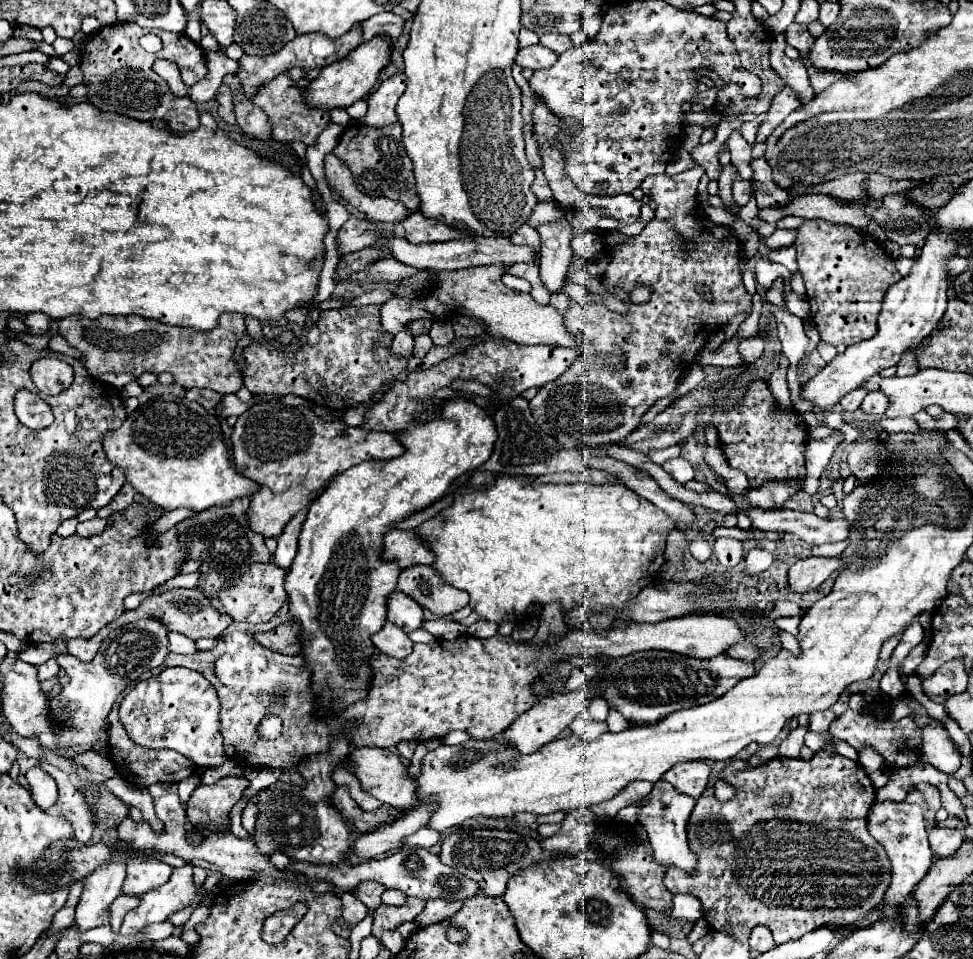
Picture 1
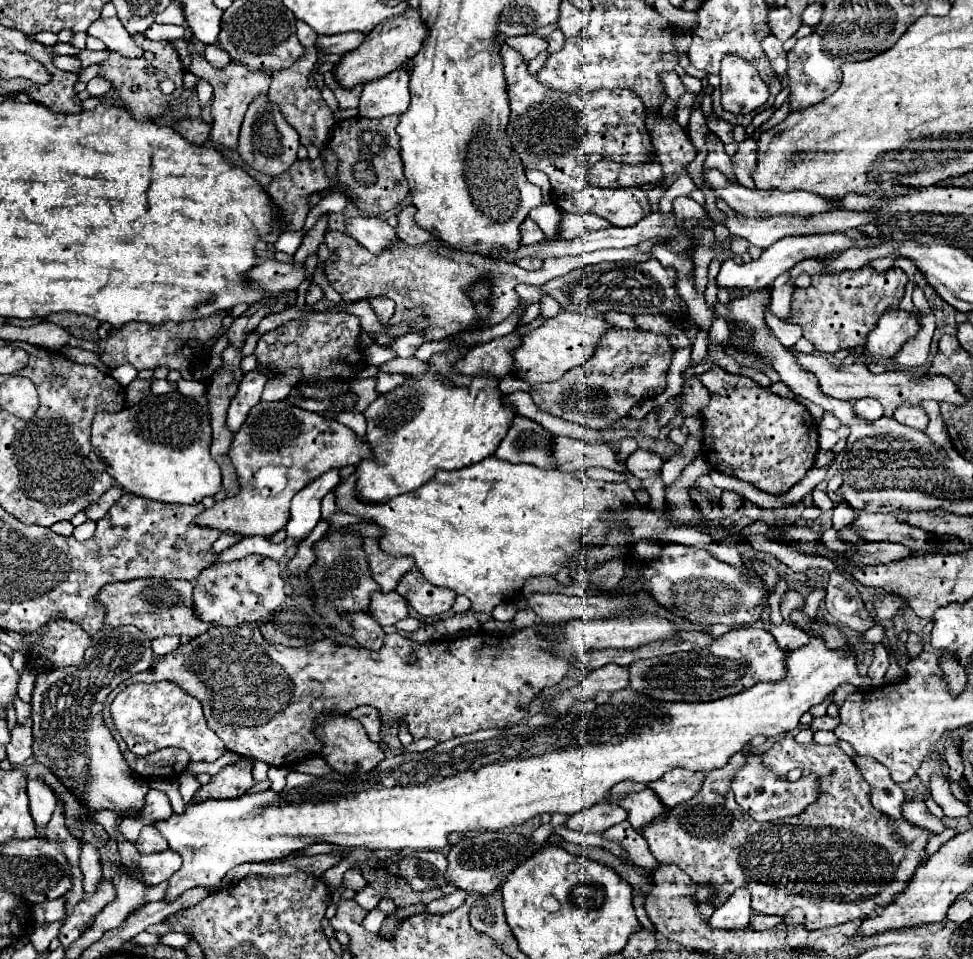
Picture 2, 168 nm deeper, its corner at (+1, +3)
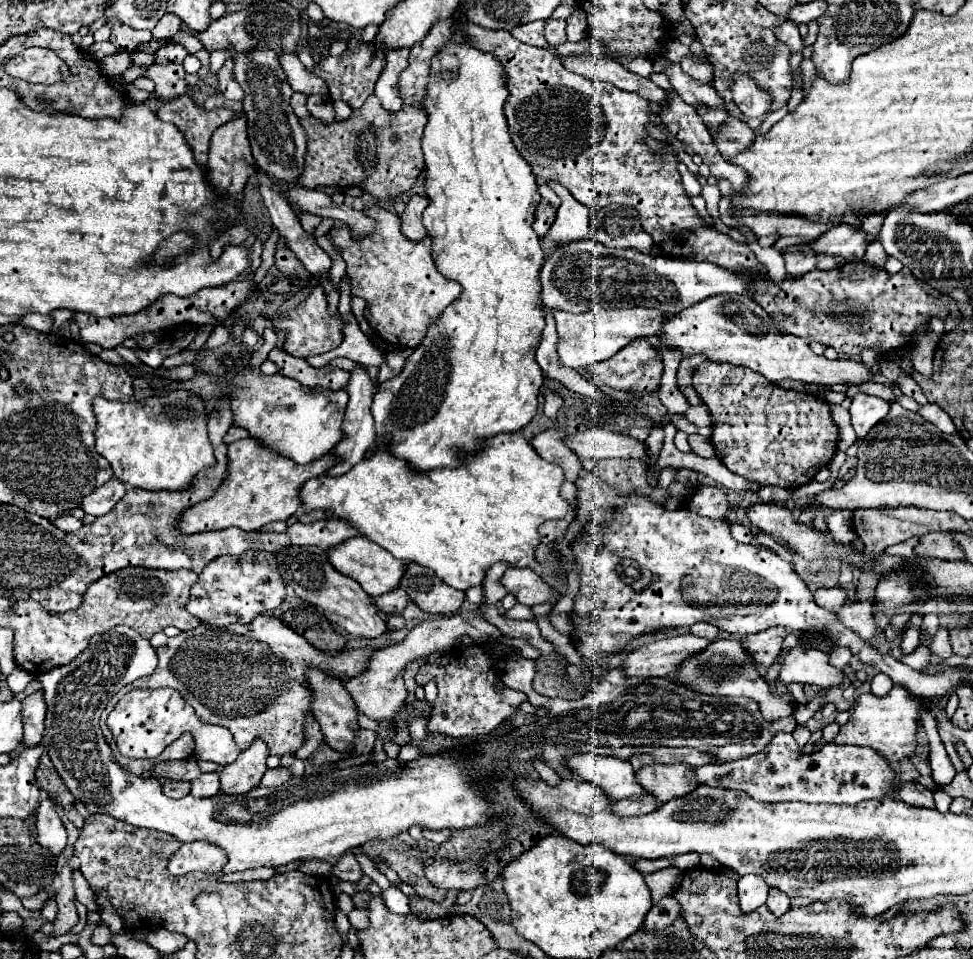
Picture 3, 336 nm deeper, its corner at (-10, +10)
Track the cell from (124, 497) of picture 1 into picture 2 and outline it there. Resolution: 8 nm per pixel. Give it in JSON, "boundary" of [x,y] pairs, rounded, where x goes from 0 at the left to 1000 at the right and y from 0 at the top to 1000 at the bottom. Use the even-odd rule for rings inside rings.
{"boundary":[[[115,507],[115,511],[111,511],[101,523],[97,523],[95,528],[88,530],[88,538],[90,538],[92,542],[97,542],[97,544],[103,542],[103,540],[115,530],[115,526],[125,519],[125,515],[127,515],[127,511],[125,511],[123,507]]]}

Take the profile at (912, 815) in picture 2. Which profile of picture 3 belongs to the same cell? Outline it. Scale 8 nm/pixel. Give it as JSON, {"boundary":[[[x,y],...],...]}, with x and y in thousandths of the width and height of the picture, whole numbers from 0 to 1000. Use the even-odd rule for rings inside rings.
{"boundary":[[[940,814],[924,819],[924,833],[934,839],[940,839],[940,842],[961,842],[959,825],[955,825],[953,821],[949,821],[947,816],[940,816]]]}

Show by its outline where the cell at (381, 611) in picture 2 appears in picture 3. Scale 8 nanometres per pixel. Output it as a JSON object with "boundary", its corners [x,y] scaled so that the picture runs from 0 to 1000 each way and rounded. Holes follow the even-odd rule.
{"boundary":[[[404,614],[400,618],[394,618],[394,620],[385,623],[383,629],[390,637],[402,641],[402,639],[412,639],[416,635],[416,631],[420,629],[420,623],[414,614]]]}

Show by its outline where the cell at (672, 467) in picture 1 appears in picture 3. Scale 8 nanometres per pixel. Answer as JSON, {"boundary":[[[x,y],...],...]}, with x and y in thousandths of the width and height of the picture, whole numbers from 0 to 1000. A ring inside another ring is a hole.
{"boundary":[[[603,447],[593,454],[581,456],[583,466],[597,479],[628,479],[651,477],[667,481],[663,462],[649,458],[646,454],[634,454],[622,447]]]}

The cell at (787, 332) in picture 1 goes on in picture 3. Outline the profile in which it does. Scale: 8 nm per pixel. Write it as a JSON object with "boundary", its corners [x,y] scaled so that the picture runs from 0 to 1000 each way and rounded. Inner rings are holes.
{"boundary":[[[809,258],[803,264],[809,276],[811,289],[821,289],[840,278],[840,266],[836,262],[825,262],[825,258]]]}

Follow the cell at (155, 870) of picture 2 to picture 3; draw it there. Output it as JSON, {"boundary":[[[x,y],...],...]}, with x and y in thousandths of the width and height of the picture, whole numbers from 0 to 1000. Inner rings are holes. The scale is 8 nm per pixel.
{"boundary":[[[198,877],[188,879],[186,885],[174,896],[174,908],[178,912],[190,912],[196,908],[229,912],[231,900],[233,889],[227,883],[219,883],[217,879],[209,877]]]}

